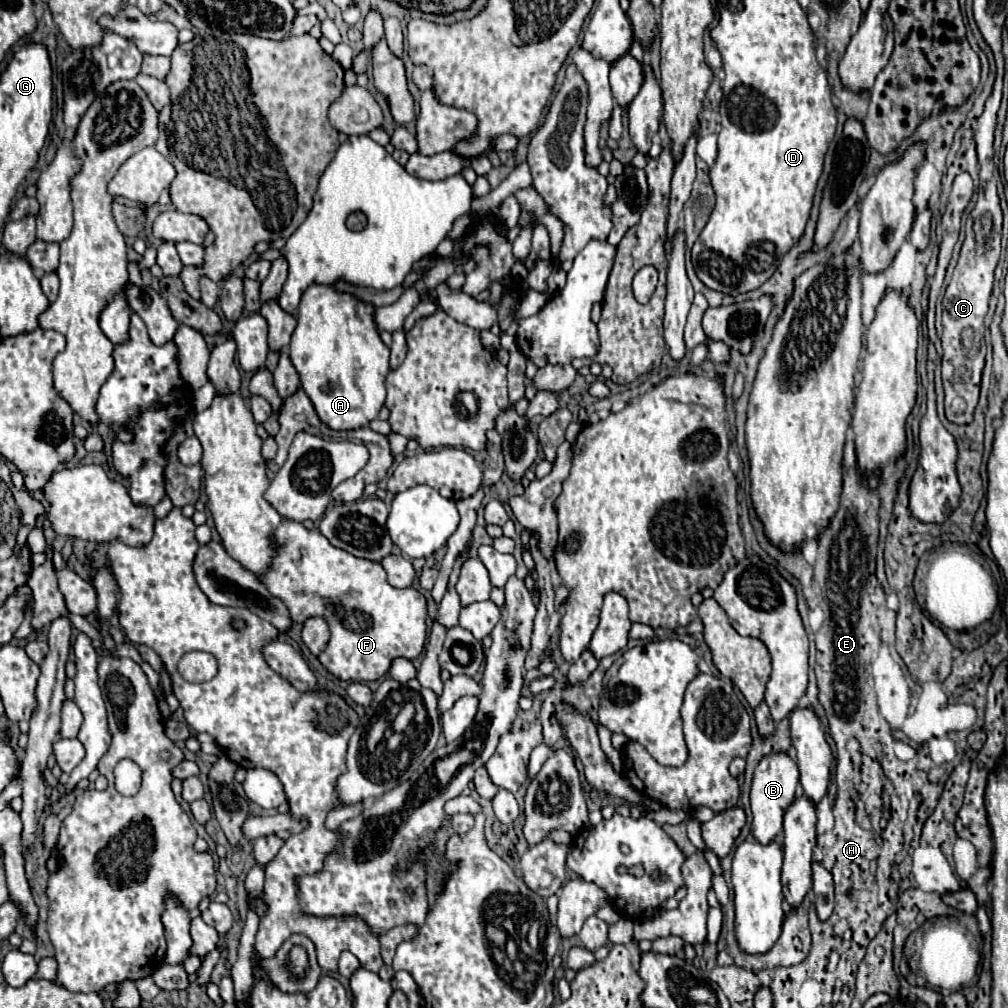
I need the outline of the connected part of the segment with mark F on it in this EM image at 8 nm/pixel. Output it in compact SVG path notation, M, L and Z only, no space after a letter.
M285 519L275 531L277 555L273 559L271 571L261 579L271 591L271 595L287 603L295 623L303 623L307 617L321 615L331 627L331 639L325 651L319 655L319 661L341 681L375 681L381 677L381 671L387 671L395 655L405 659L415 659L421 655L427 639L427 601L413 587L397 589L387 583L385 569L381 563L355 557L339 547L333 547L319 531L309 531L297 521Z

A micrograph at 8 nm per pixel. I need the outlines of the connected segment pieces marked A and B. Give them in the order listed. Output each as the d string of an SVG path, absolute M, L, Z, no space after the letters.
M315 283L301 295L289 357L321 421L337 431L367 427L385 403L389 347L379 337L373 311L371 303L339 293L331 285Z
M777 753L763 757L761 763L755 769L753 785L751 785L751 811L753 811L753 837L761 845L769 845L777 839L777 835L783 831L783 815L787 807L795 801L795 789L799 783L799 769L795 761L787 753Z

